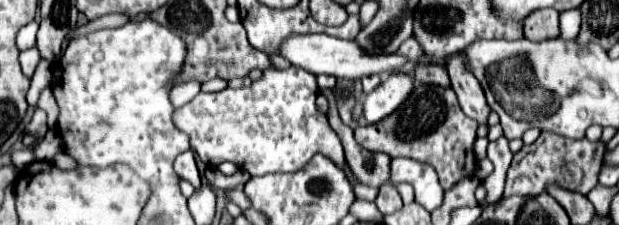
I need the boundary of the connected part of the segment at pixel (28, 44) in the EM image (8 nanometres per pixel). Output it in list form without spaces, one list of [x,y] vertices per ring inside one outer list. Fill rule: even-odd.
[[[30,22],[24,28],[20,28],[18,38],[16,38],[16,46],[18,50],[26,50],[32,48],[36,44],[36,32],[38,32],[38,22]]]

